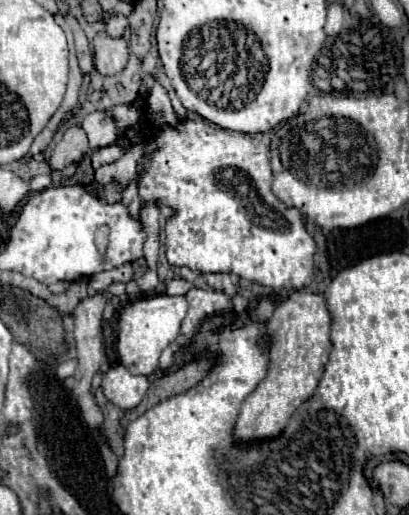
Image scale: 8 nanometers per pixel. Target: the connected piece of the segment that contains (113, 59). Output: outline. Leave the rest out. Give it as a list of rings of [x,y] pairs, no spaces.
[[[105,31],[95,37],[95,67],[101,75],[121,73],[127,65],[129,43],[123,37],[109,37]]]

